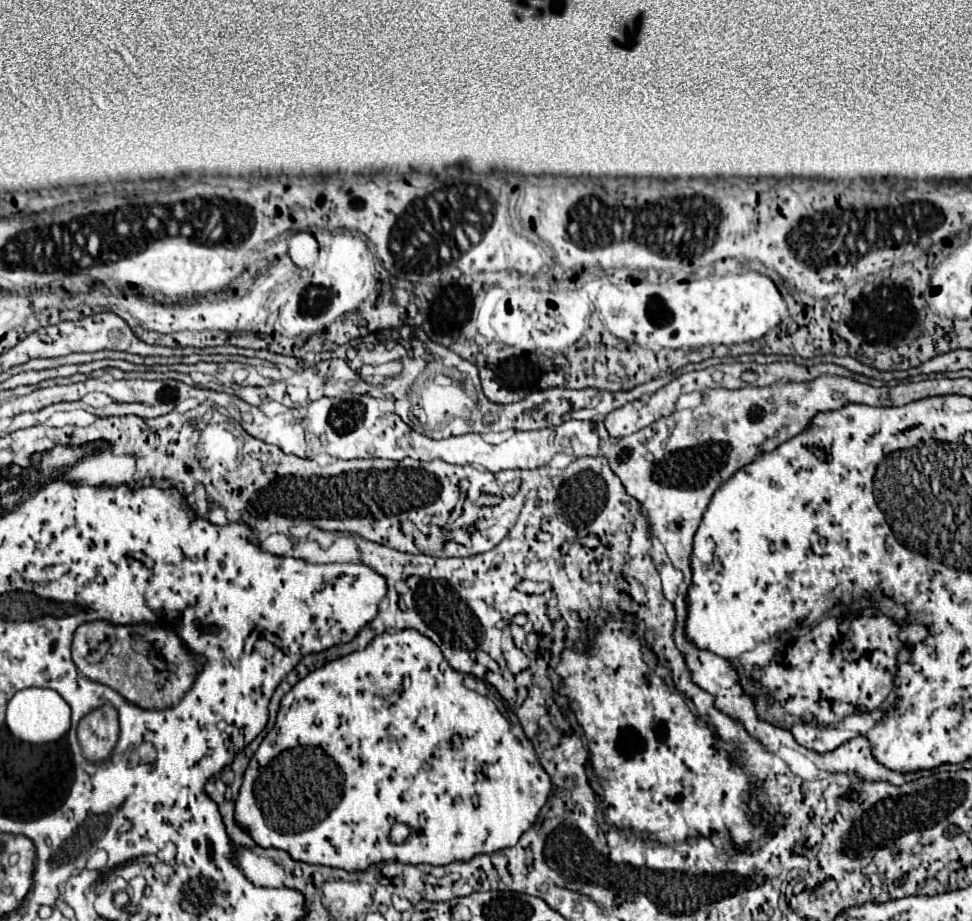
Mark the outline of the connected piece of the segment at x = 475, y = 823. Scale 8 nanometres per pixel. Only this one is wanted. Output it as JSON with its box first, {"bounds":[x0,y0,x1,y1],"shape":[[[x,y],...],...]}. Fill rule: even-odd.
{"bounds":[236,629,552,871],"shape":[[[416,629],[386,631],[382,635],[376,635],[366,645],[366,649],[354,651],[344,659],[330,661],[322,669],[308,673],[290,689],[290,693],[282,697],[276,725],[264,737],[244,773],[244,783],[236,801],[238,825],[252,831],[254,841],[262,847],[282,849],[290,853],[290,857],[296,861],[304,861],[310,865],[330,865],[346,871],[366,871],[370,865],[382,861],[398,861],[406,865],[450,865],[452,861],[470,861],[478,853],[494,853],[506,847],[514,847],[520,835],[534,825],[538,811],[544,807],[550,795],[552,783],[548,773],[542,769],[532,743],[524,737],[520,725],[508,721],[488,697],[466,689],[462,681],[464,675],[454,671],[450,663],[446,663],[440,647]],[[394,823],[406,823],[410,827],[410,837],[402,845],[394,845],[388,839]]]}

